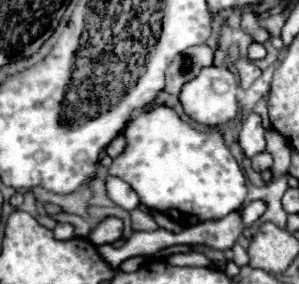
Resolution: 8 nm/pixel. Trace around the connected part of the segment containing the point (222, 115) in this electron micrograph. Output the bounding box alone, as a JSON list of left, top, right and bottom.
[180,66,238,126]

